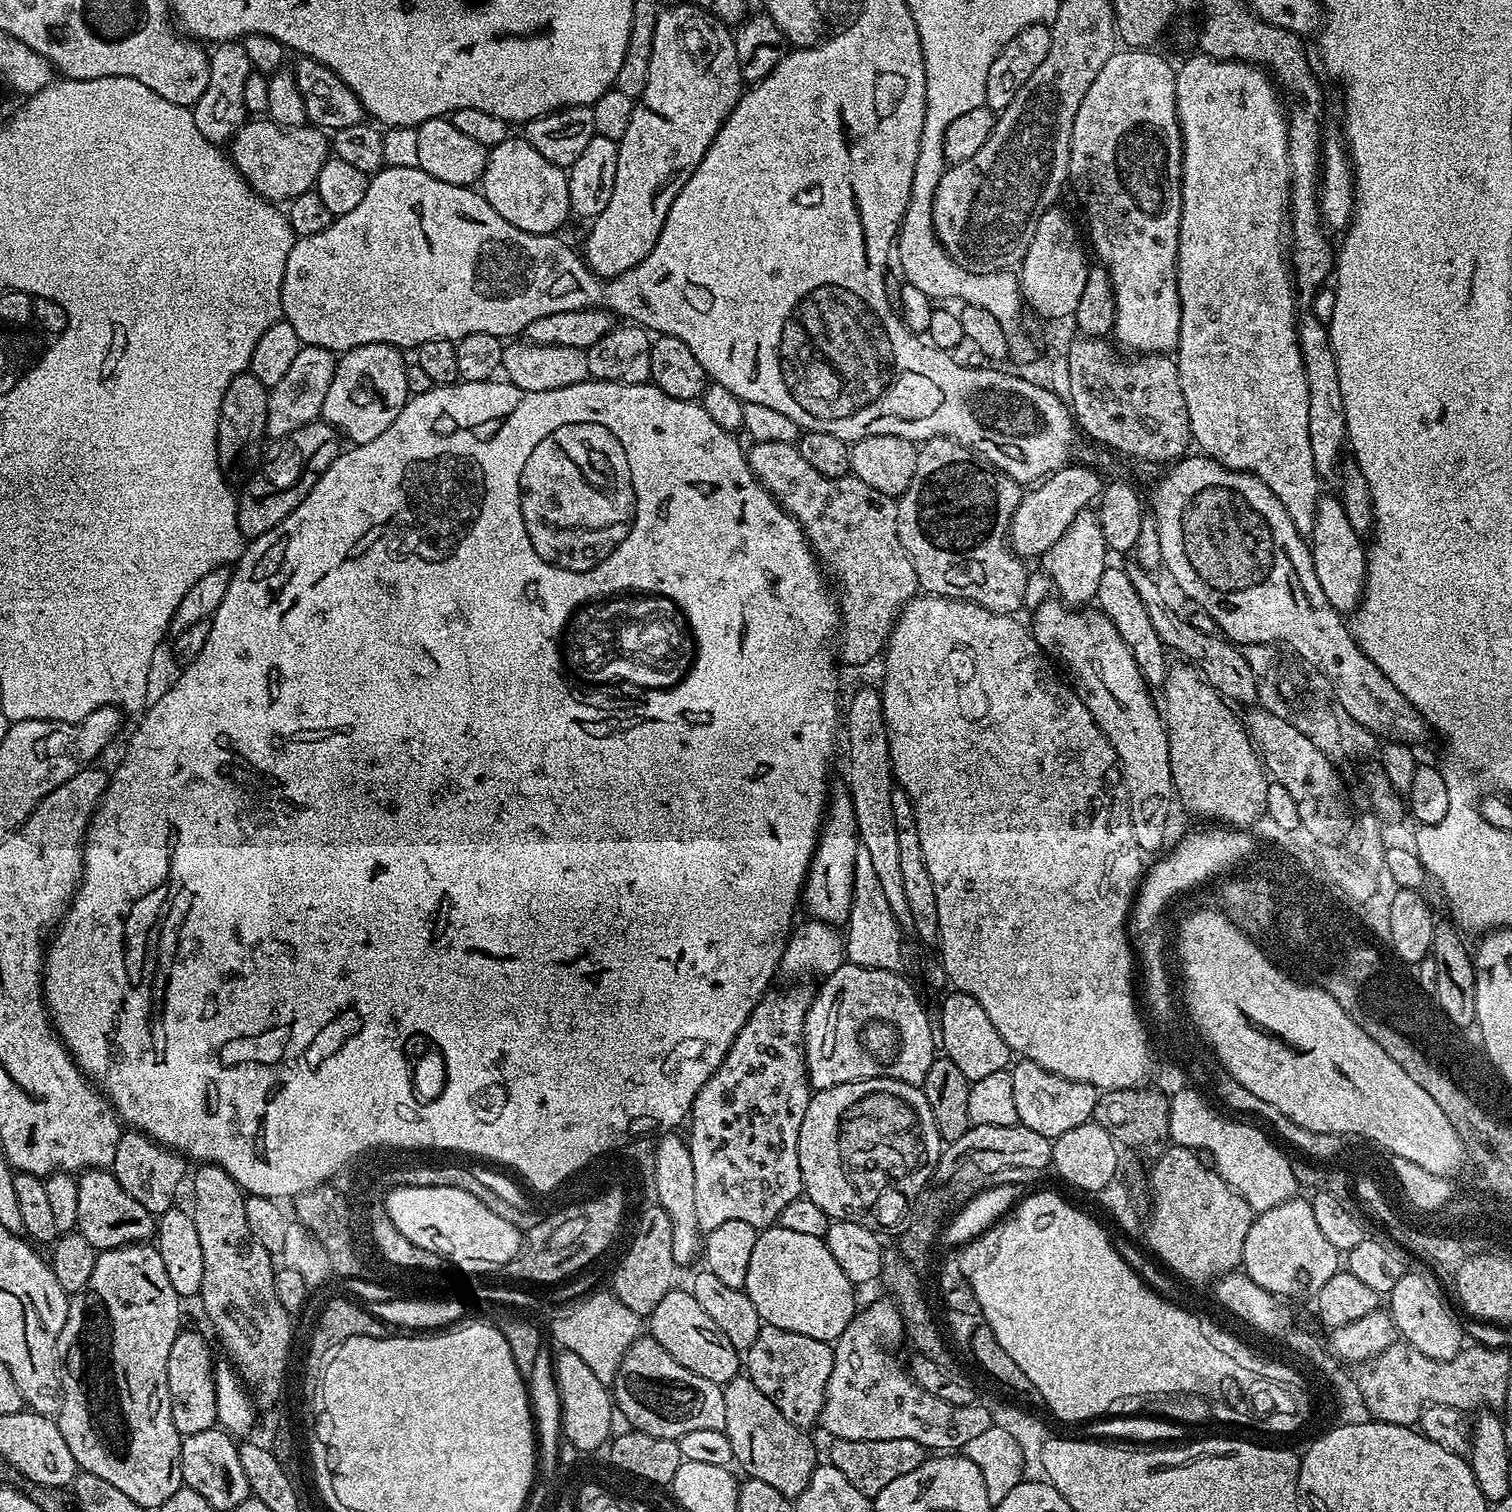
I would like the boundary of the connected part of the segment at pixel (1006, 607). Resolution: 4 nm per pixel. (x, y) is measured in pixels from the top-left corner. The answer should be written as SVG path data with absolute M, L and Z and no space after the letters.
M944 434L923 441L916 453L914 478L896 500L898 538L914 566L917 585L933 596L969 600L1003 616L1019 613L1028 592L1028 572L1024 569L1025 561L1008 543L1008 531L1021 495L1021 485L1011 474L998 470L971 448L949 440Z

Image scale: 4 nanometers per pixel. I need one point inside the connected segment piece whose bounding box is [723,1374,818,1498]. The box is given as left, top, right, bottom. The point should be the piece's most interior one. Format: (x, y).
(772, 1450)

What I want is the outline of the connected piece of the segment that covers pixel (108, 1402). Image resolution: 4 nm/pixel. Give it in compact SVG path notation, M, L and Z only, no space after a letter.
M141 1242L127 1244L121 1248L105 1248L97 1255L94 1271L90 1274L90 1282L82 1291L69 1299L66 1322L62 1326L62 1334L58 1334L56 1358L60 1365L60 1411L58 1423L62 1430L62 1438L66 1438L66 1446L70 1446L70 1454L74 1454L77 1469L98 1474L98 1478L106 1478L106 1482L118 1486L122 1494L134 1498L138 1506L145 1510L159 1510L182 1486L180 1479L180 1441L182 1437L174 1430L174 1414L170 1406L170 1386L166 1382L166 1362L170 1362L170 1346L174 1346L174 1338L182 1331L180 1324L180 1304L182 1298L174 1290L170 1278L166 1274L166 1266L162 1263L162 1254L155 1243Z

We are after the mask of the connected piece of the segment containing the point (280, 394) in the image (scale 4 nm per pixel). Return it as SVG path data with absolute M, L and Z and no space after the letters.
M306 344L300 347L290 370L286 370L282 382L278 382L268 393L266 410L266 430L273 441L294 434L302 426L321 419L322 402L326 402L326 393L330 382L334 382L337 353L326 350L319 344Z

